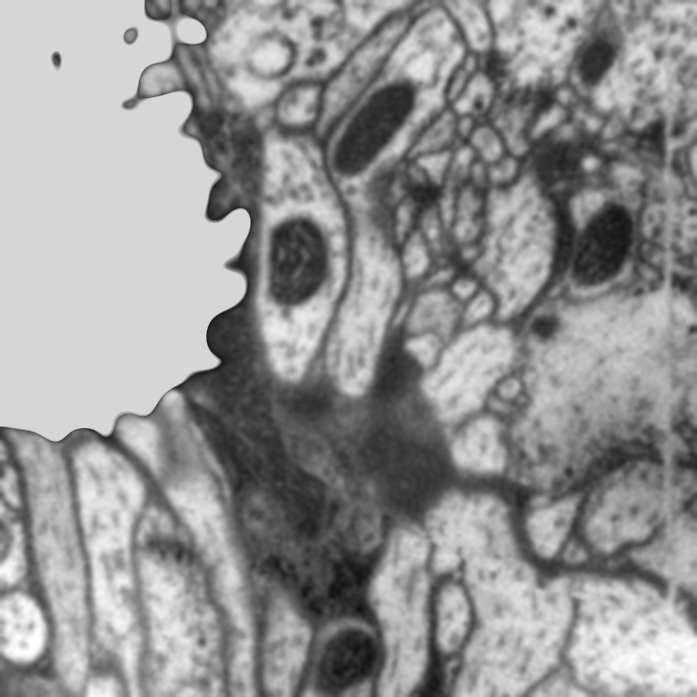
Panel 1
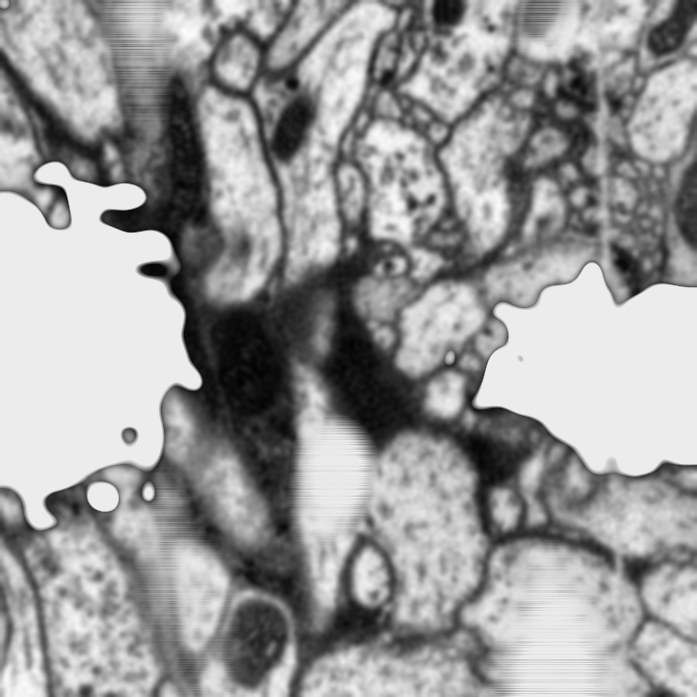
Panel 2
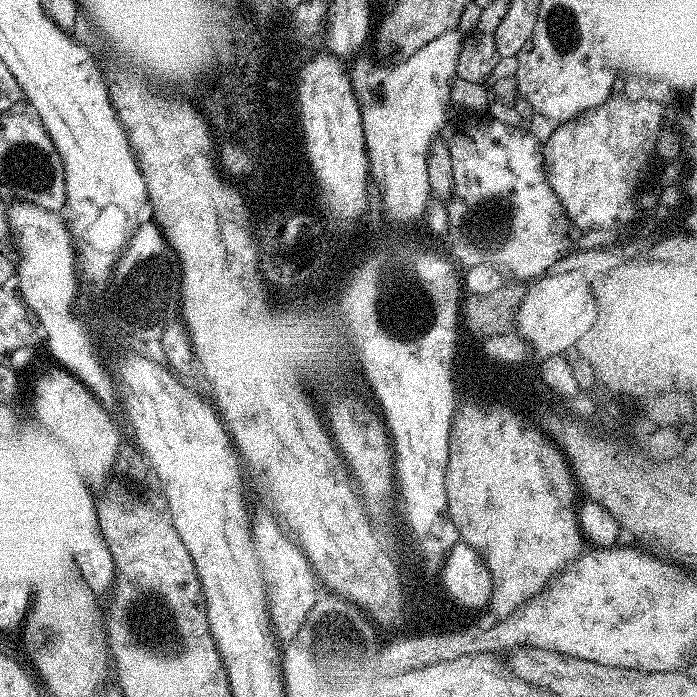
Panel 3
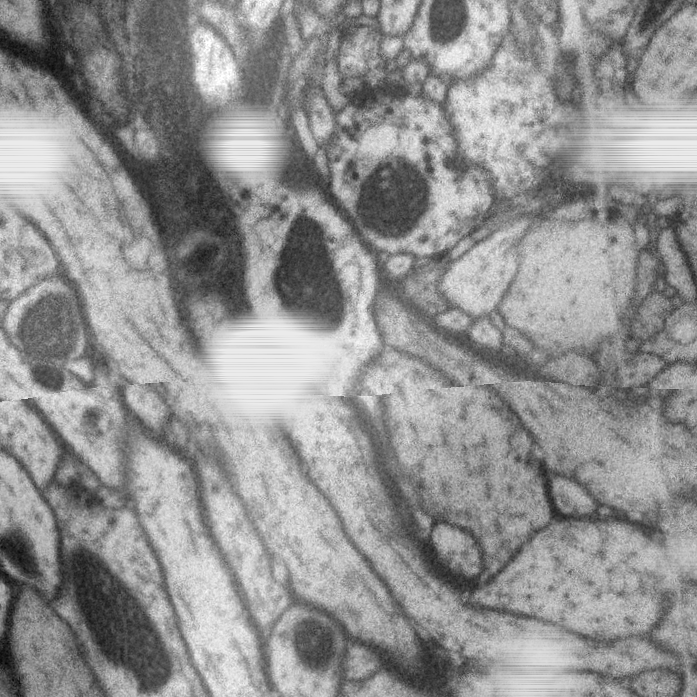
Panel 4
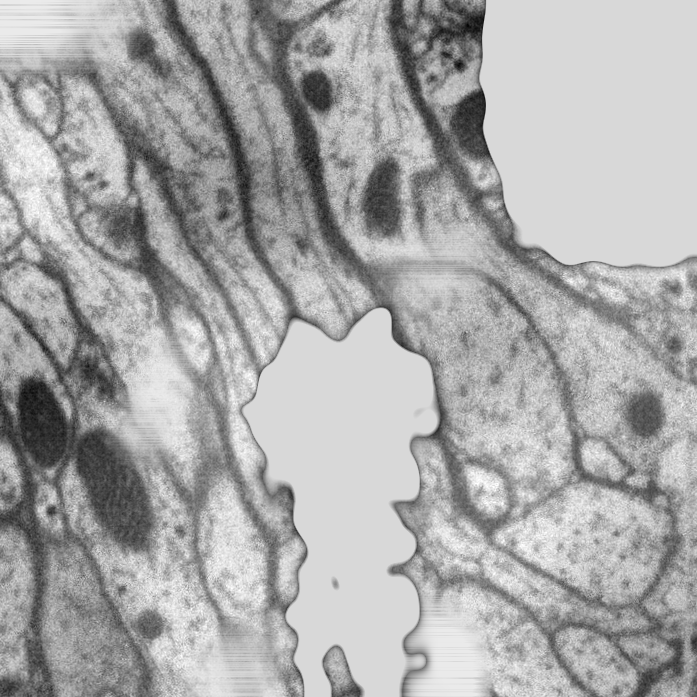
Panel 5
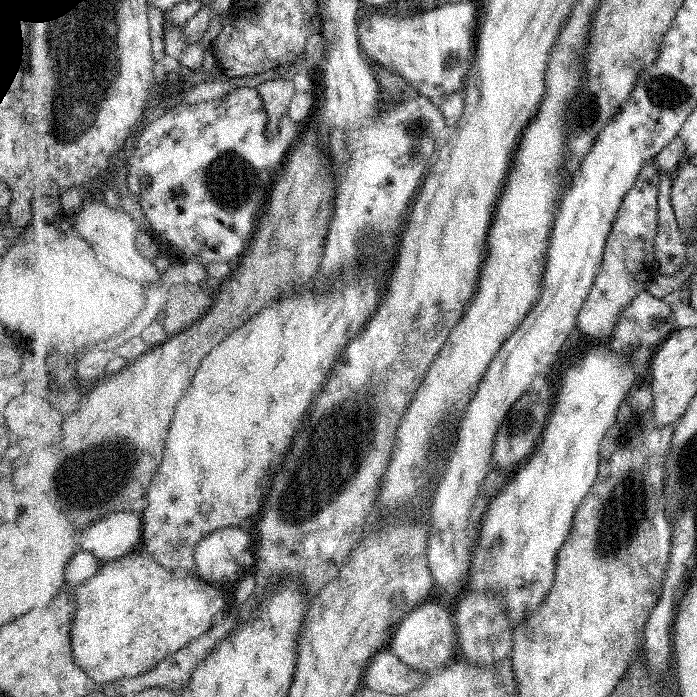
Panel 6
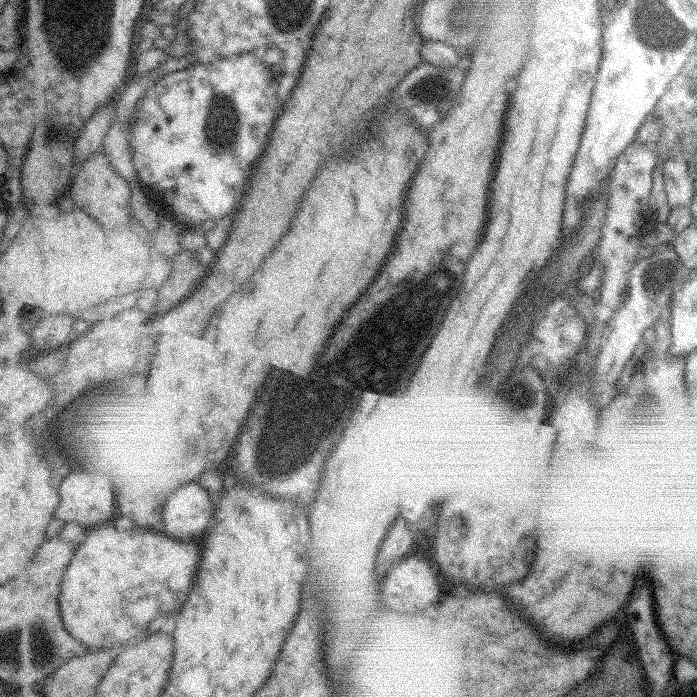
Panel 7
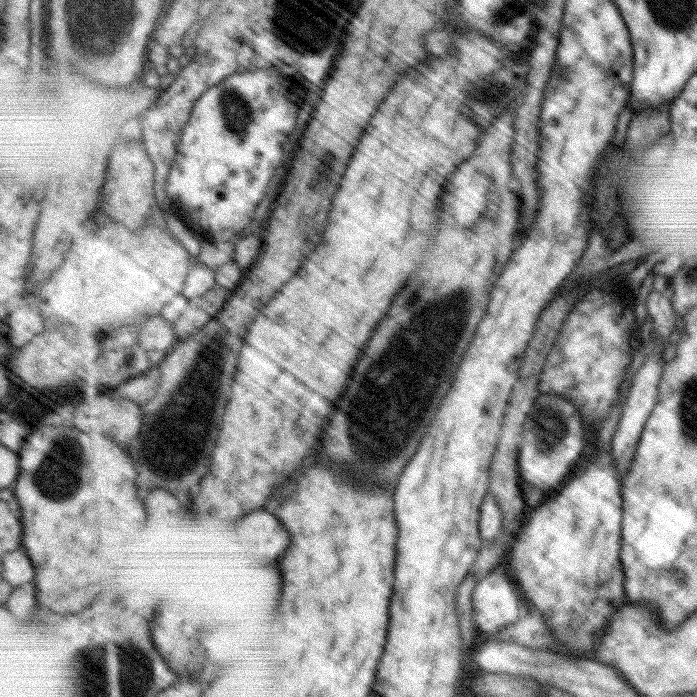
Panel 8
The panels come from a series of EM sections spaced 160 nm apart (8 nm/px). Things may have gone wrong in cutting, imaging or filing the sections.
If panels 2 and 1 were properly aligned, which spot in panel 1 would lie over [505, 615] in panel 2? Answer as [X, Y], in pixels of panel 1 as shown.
[591, 651]

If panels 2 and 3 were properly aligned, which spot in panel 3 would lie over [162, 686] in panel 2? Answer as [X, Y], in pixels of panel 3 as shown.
[244, 692]

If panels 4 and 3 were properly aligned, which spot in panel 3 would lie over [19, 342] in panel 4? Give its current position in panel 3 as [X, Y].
[106, 313]

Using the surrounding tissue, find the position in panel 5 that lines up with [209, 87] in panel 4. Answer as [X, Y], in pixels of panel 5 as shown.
[307, 9]

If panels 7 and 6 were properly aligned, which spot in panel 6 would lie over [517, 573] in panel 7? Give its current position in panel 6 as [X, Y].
[534, 626]

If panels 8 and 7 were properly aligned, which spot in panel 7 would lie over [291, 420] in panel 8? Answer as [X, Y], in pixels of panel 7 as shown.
[213, 394]

